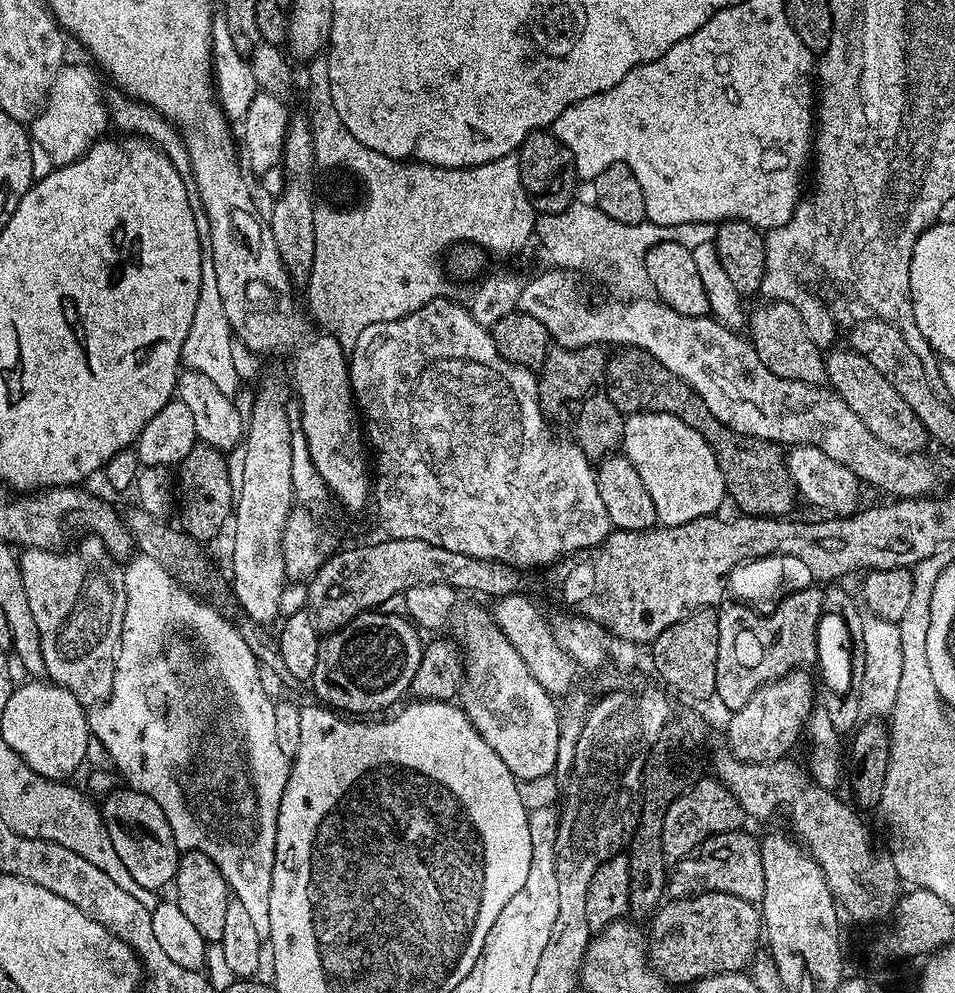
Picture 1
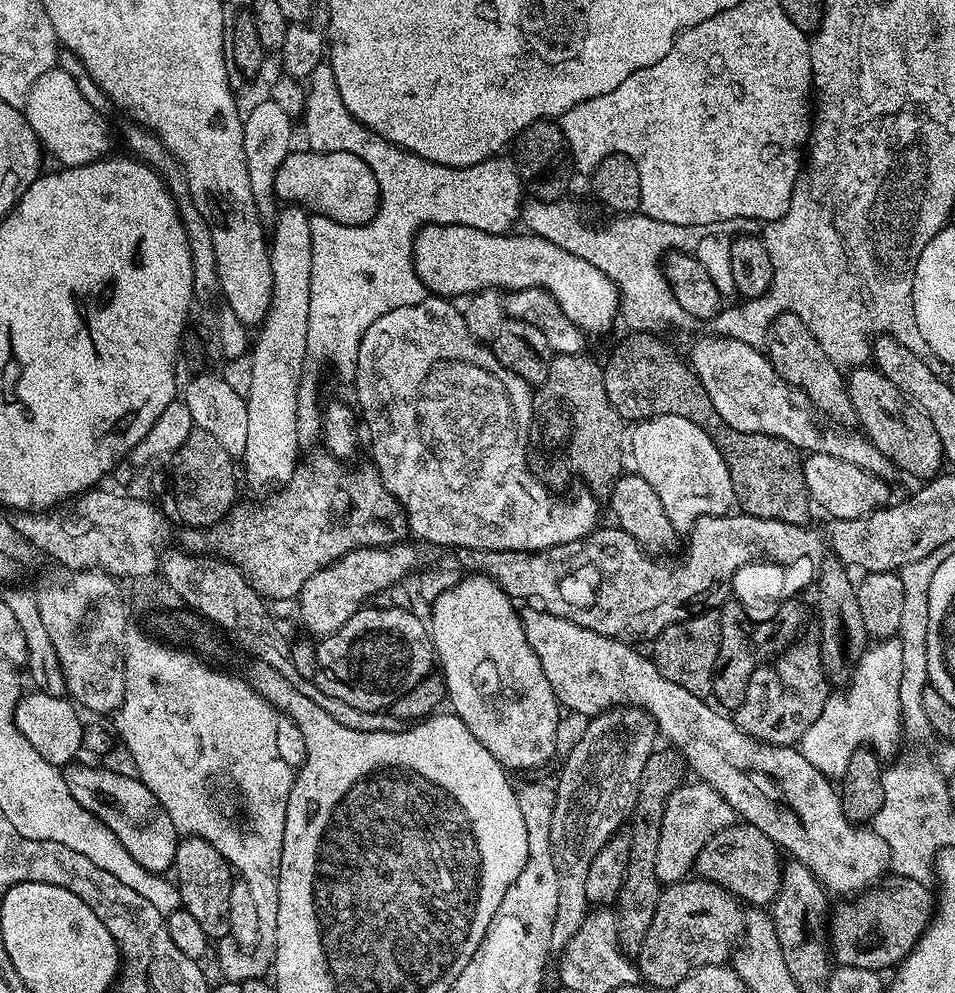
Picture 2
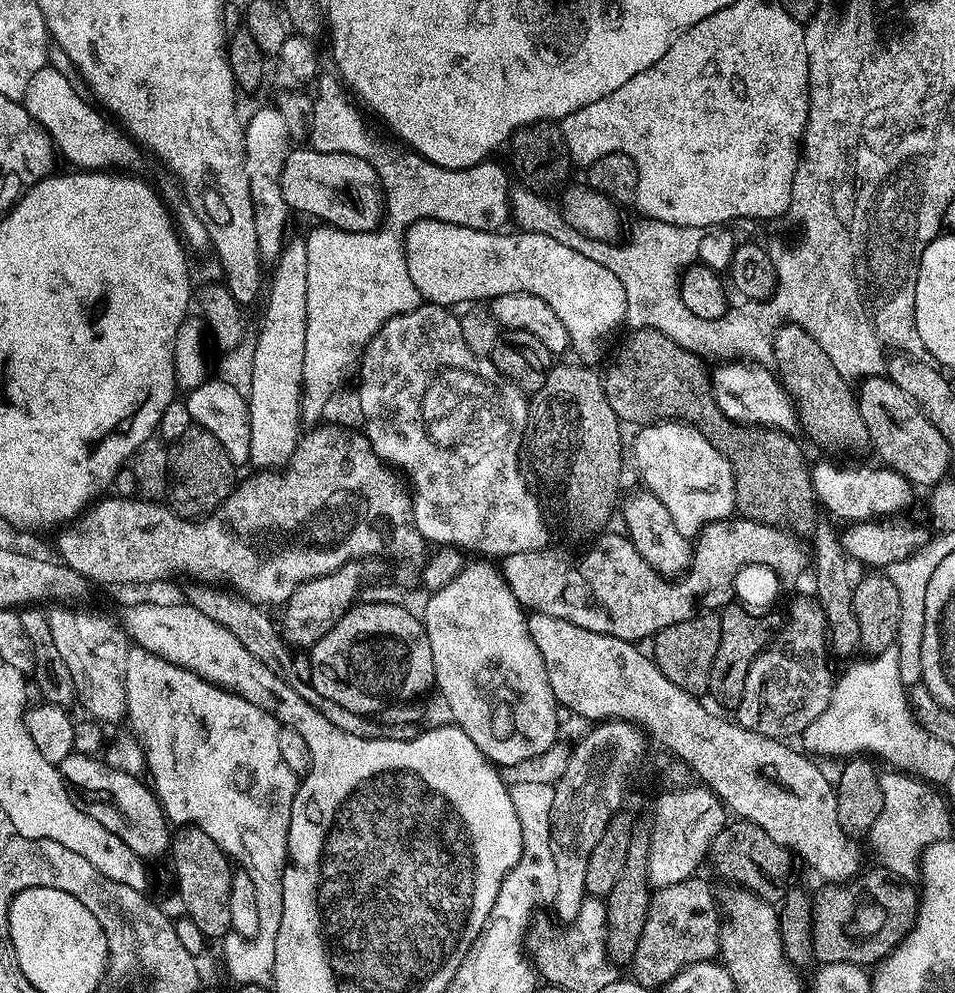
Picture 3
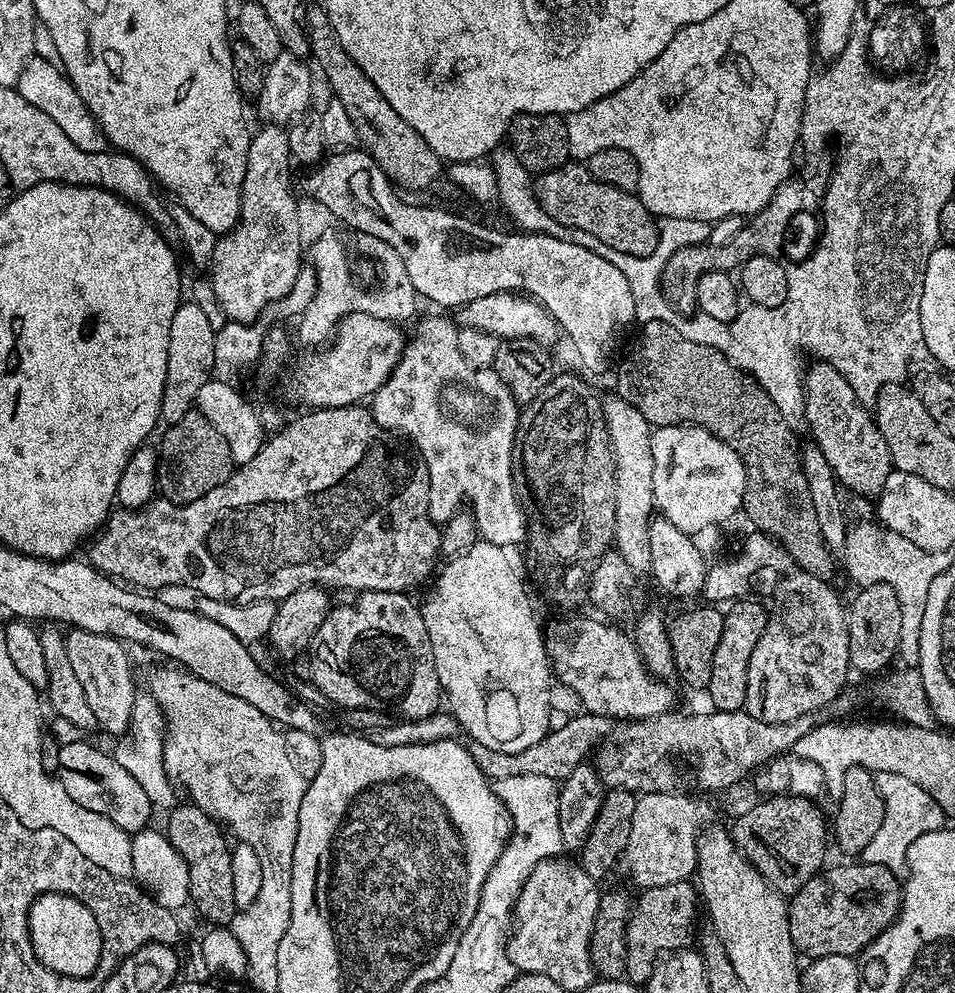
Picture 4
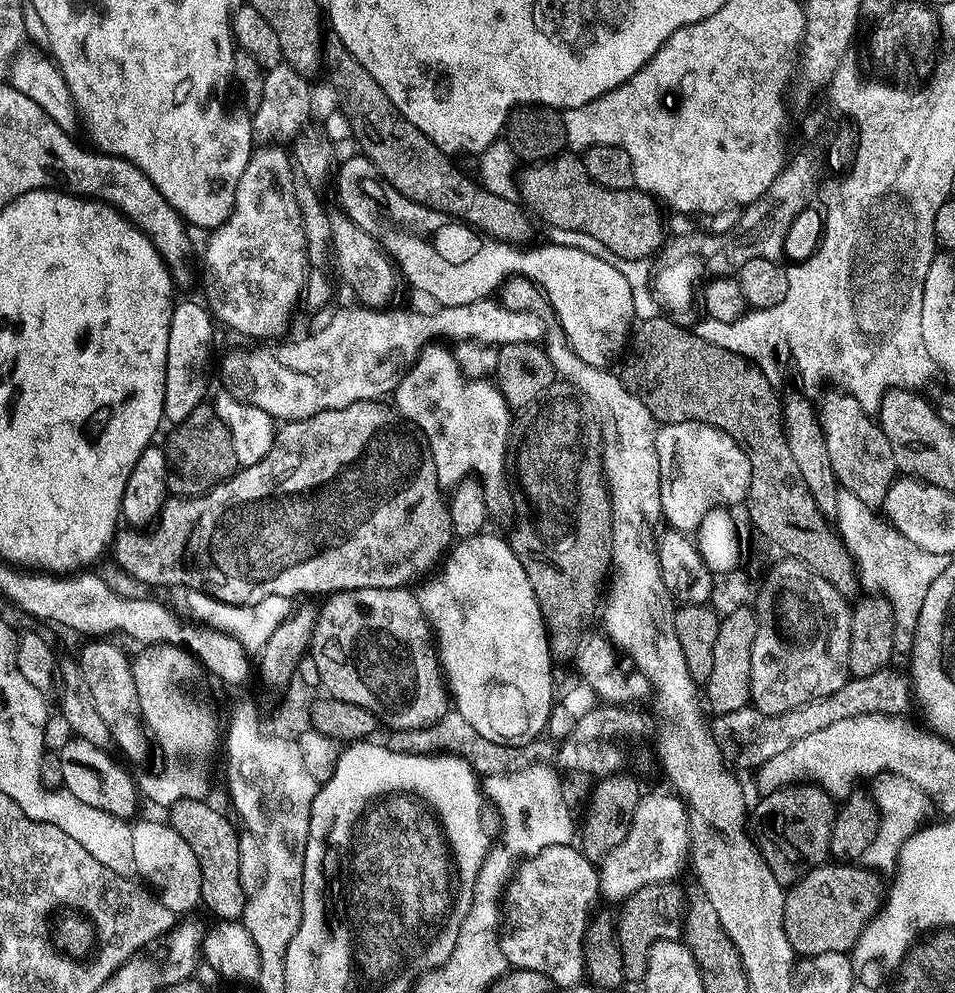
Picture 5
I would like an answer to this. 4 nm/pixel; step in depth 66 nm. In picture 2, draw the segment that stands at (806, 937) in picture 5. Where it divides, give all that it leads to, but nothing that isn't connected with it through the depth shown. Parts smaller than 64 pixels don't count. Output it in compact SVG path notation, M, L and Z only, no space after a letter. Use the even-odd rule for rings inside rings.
M896 876L889 888L873 886L855 898L831 909L828 918L828 947L837 965L895 969L922 938L934 915L934 892L922 882Z

